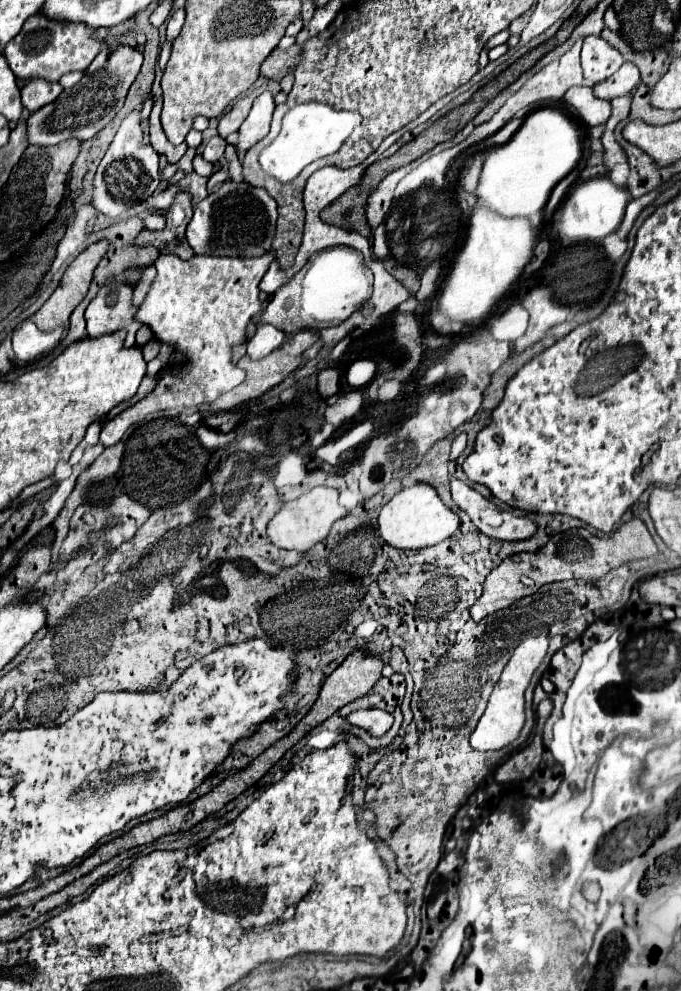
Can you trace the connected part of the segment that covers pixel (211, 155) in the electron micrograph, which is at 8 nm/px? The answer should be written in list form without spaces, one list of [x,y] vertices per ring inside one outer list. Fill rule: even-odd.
[[[221,136],[211,138],[211,140],[207,142],[205,150],[203,150],[203,158],[209,160],[209,162],[221,160],[221,156],[223,156],[223,152],[225,152],[225,146],[227,146],[227,142],[225,142]]]

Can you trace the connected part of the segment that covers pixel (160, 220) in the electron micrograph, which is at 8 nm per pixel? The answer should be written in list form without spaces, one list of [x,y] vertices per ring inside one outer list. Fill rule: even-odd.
[[[149,214],[143,218],[143,224],[147,230],[161,230],[165,226],[165,216],[161,214]]]

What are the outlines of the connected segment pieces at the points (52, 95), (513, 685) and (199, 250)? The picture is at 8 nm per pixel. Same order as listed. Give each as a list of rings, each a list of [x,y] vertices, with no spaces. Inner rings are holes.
[[[29,80],[21,90],[23,106],[29,112],[37,112],[39,108],[51,104],[61,92],[63,88],[59,84],[49,84],[45,80]]]
[[[529,636],[525,638],[511,654],[499,682],[495,684],[491,698],[487,702],[487,708],[475,728],[475,732],[471,734],[471,746],[475,750],[481,752],[491,752],[491,750],[501,750],[505,746],[509,746],[521,732],[523,722],[525,722],[525,700],[523,700],[523,692],[529,686],[529,680],[533,676],[533,672],[539,668],[539,664],[543,662],[547,654],[547,638],[545,636]]]
[[[227,180],[195,206],[193,218],[187,224],[187,242],[195,250],[195,254],[201,254],[201,256],[257,258],[271,252],[271,242],[275,240],[275,228],[277,228],[277,204],[273,196],[265,188],[255,188],[247,182],[237,184]]]

